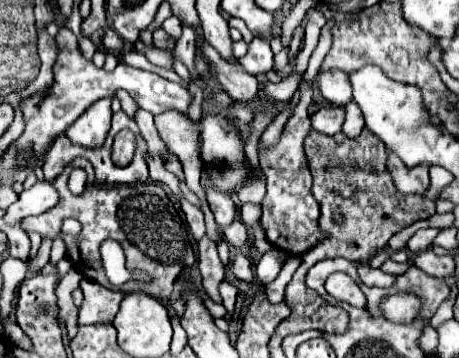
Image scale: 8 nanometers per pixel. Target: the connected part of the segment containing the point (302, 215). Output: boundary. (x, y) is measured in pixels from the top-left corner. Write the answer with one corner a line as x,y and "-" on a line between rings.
326,23
320,35
320,43
314,49
312,57
310,57
310,65
304,73
304,79
300,83
300,103
294,109
294,115
288,119
286,123
286,131
280,137
280,143
276,145
276,149
270,151
262,151
260,153
260,165
268,177
268,191
266,197
262,201
262,227
266,233
274,233
274,237
278,239
278,249
284,249
292,255
302,255
308,249
312,249
318,241
320,241
320,229
318,229
318,217
320,217
320,207
316,203
316,199
312,197
312,175
306,163
306,153
304,153
304,139
310,133
310,117
308,117
308,105
312,103
312,83
318,77
320,65
332,45
332,35
330,35
330,27
334,23

